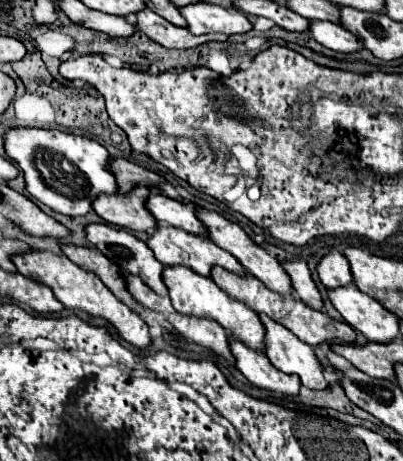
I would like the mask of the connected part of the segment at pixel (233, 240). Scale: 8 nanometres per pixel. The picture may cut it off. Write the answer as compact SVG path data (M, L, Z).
M201 209L199 215L201 215L201 221L207 223L207 227L209 227L209 237L211 237L211 241L217 243L221 249L229 251L233 257L237 257L237 261L239 261L253 277L257 277L267 289L271 289L271 291L275 291L275 293L279 293L279 295L291 295L291 293L293 293L293 285L291 285L291 281L289 281L287 271L281 267L281 263L279 263L275 257L271 257L265 249L261 249L259 245L255 245L255 243L245 235L245 231L243 231L237 223L231 223L231 221L227 221L225 217L221 217L219 213L207 211L207 209Z

